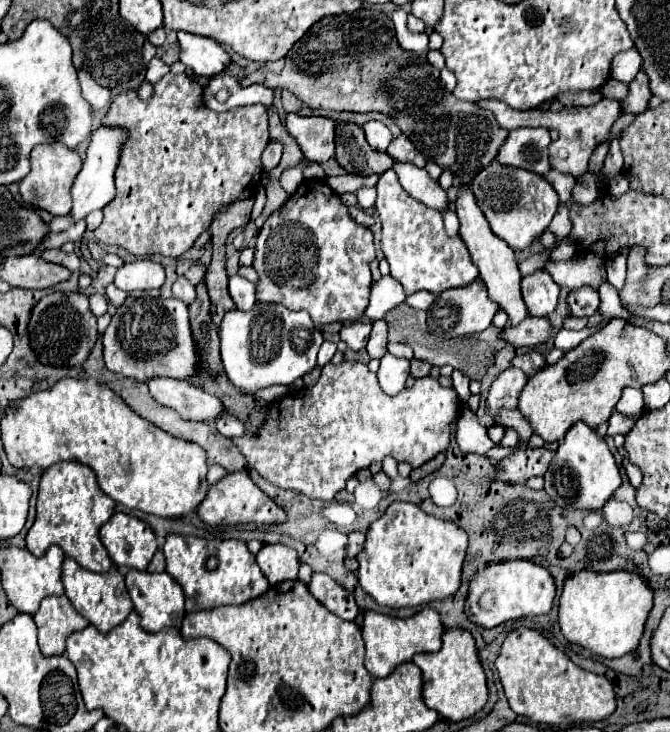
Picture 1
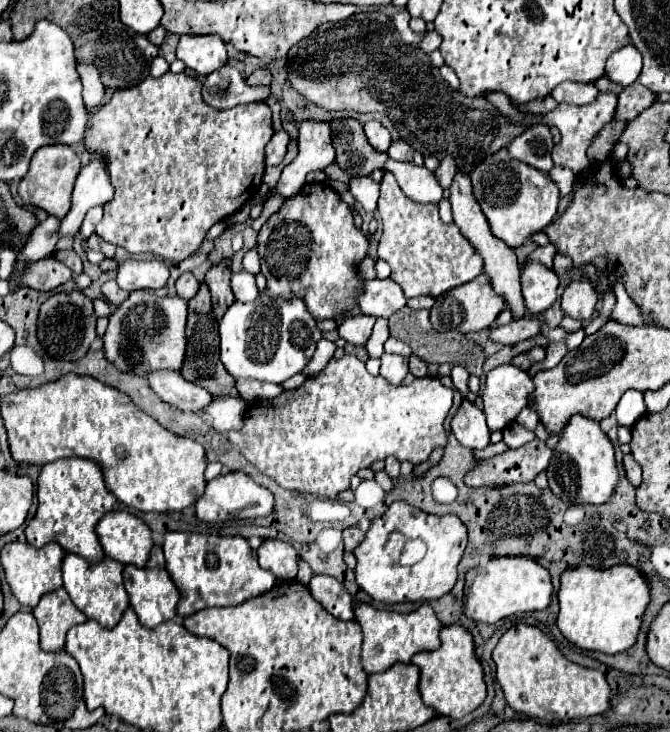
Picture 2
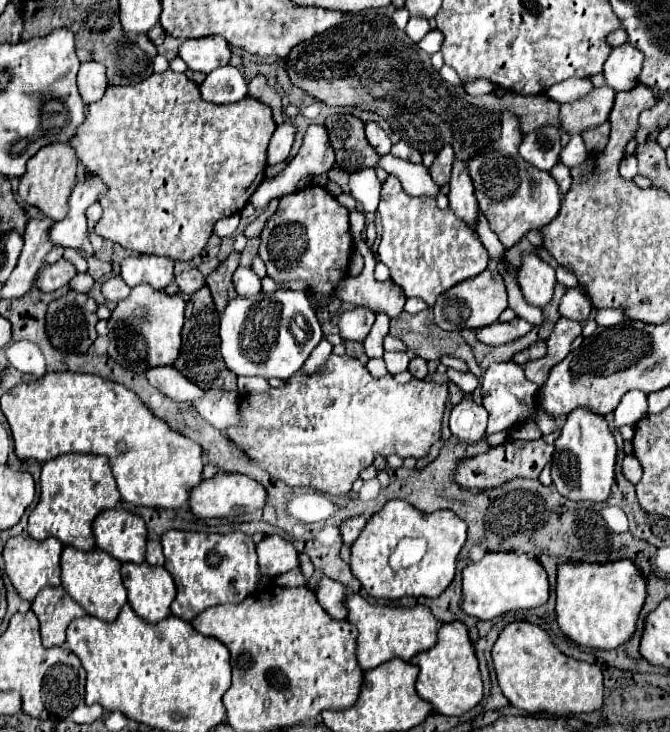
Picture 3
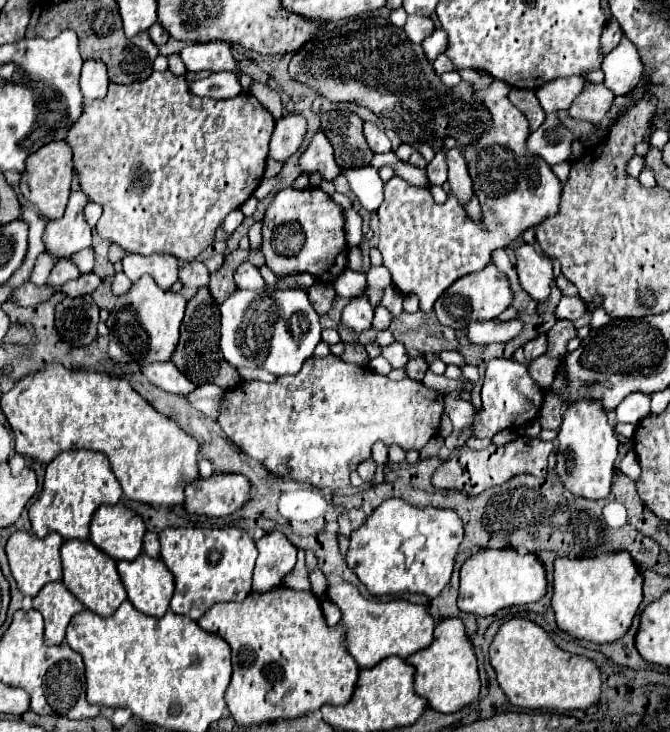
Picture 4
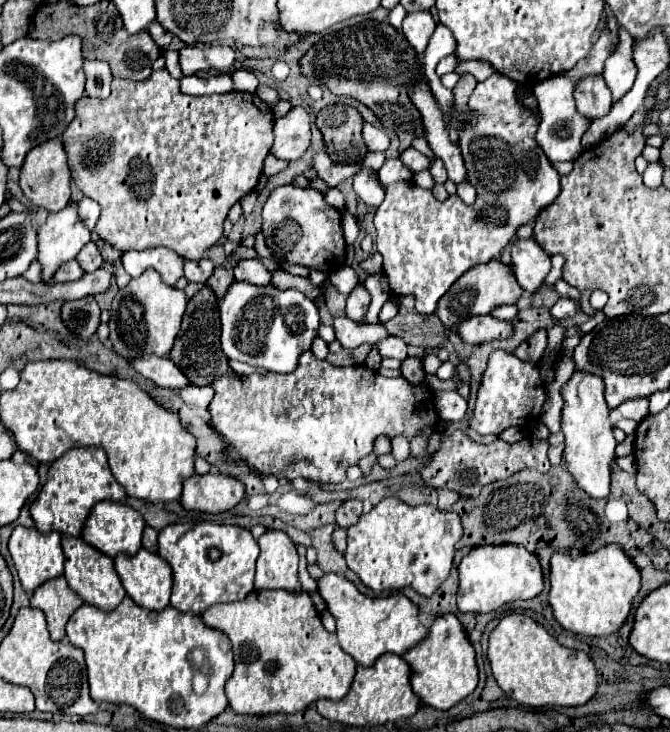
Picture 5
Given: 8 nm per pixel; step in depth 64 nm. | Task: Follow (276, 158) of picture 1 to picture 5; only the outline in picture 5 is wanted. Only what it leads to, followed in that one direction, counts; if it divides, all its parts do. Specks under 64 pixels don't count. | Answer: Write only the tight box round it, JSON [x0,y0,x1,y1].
[270,106,310,160]

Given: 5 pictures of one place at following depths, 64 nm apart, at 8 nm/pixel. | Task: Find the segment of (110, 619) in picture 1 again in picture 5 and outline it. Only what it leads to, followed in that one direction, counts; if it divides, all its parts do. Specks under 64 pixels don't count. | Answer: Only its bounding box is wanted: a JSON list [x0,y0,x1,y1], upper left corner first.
[62,536,126,610]

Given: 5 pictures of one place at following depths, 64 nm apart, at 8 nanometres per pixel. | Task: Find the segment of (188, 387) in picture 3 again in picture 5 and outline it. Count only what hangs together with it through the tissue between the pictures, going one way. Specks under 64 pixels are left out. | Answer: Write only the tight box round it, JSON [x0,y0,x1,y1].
[132,356,190,390]

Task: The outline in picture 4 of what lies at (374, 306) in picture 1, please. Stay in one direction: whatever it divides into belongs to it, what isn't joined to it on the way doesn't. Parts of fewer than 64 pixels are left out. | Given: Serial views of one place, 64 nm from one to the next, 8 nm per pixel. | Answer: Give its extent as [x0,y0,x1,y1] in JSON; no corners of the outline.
[334,270,404,316]

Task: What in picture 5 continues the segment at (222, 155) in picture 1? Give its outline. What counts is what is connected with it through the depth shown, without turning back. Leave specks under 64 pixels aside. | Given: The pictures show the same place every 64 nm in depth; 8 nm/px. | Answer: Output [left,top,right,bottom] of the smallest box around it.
[62,70,274,260]

